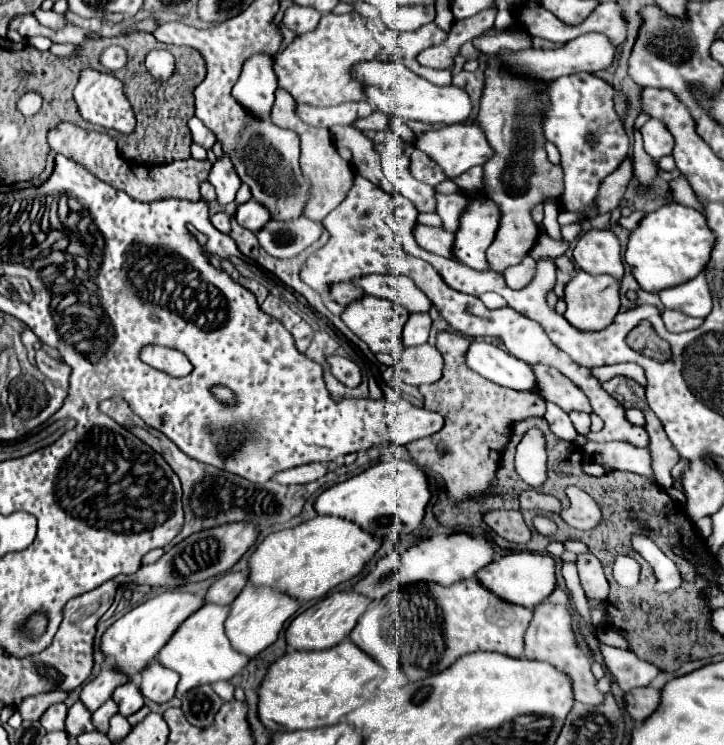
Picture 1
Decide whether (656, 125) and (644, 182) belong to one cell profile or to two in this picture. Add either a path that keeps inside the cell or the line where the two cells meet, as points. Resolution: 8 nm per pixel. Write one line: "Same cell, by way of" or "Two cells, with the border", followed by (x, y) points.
Two cells, with the border (640, 130), (645, 152), (658, 163)

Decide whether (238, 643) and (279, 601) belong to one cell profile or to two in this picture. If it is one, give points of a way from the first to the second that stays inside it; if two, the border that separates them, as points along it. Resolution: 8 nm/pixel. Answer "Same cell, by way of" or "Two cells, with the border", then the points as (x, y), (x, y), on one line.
Same cell, by way of (277, 601)

